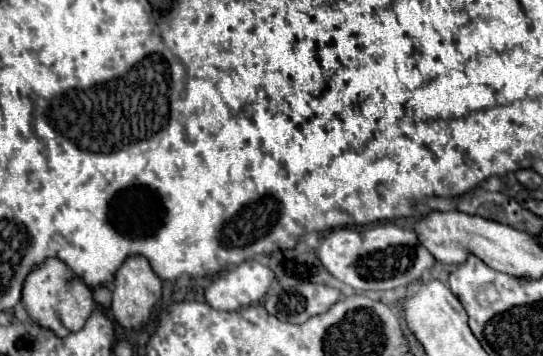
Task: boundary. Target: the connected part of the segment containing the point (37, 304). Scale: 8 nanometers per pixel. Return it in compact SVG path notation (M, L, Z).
M46 258L42 264L34 266L24 284L22 284L22 302L24 310L34 322L54 330L58 336L78 332L84 326L84 320L96 310L92 292L60 258Z

